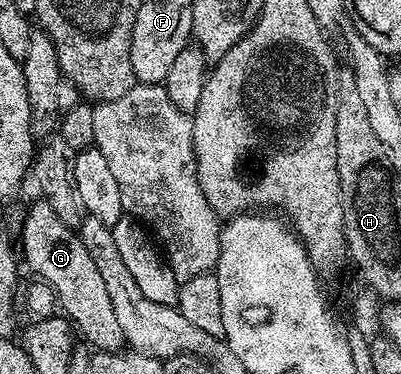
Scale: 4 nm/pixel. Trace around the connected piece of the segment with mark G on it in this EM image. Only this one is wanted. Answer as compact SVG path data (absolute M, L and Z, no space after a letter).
M37 199L25 213L19 253L24 264L26 261L53 288L58 303L65 308L62 309L64 316L73 322L80 336L82 333L90 341L88 344L94 350L116 353L126 348L123 326L115 315L111 298L107 296L107 286L103 283L103 275L99 275L99 267L95 267L95 259L91 259L87 247L83 247L80 236L70 225L63 223L59 215L55 215L55 207L44 199Z

